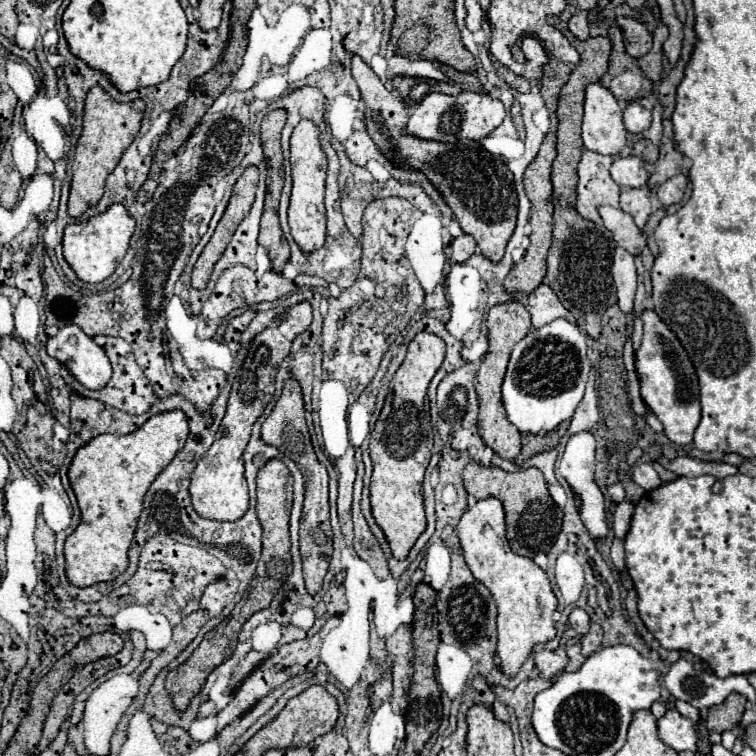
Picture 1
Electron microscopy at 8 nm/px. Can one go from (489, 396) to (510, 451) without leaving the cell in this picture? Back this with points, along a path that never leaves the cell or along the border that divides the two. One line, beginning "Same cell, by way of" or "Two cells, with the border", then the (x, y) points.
Same cell, by way of (494, 429)

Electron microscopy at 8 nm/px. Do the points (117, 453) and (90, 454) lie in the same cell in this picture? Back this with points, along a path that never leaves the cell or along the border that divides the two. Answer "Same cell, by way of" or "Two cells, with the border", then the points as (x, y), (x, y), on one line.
Same cell, by way of (103, 449)

